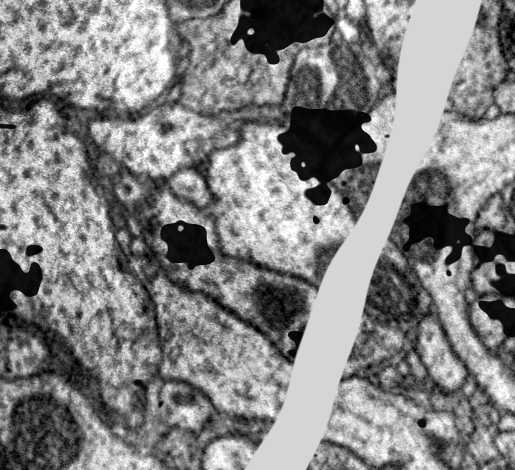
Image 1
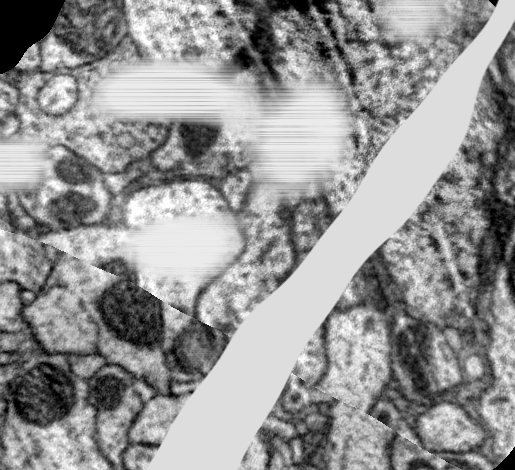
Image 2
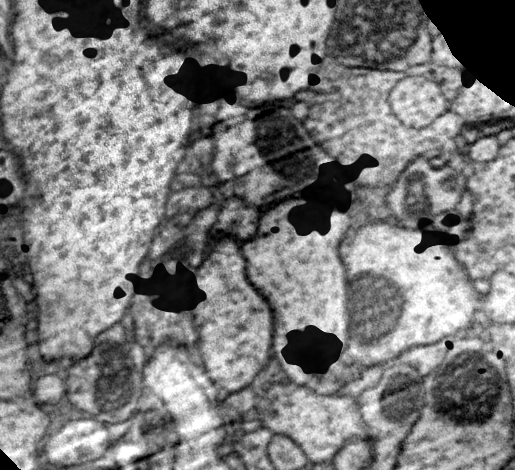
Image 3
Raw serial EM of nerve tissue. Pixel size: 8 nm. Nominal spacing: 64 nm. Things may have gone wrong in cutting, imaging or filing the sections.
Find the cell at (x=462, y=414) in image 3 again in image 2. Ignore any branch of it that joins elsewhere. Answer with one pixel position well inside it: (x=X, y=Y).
(x=50, y=441)

